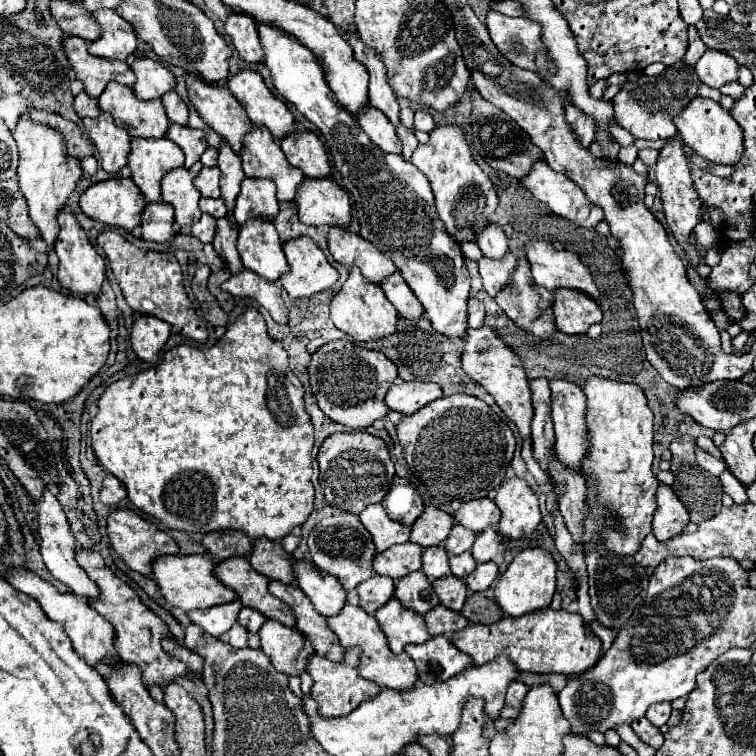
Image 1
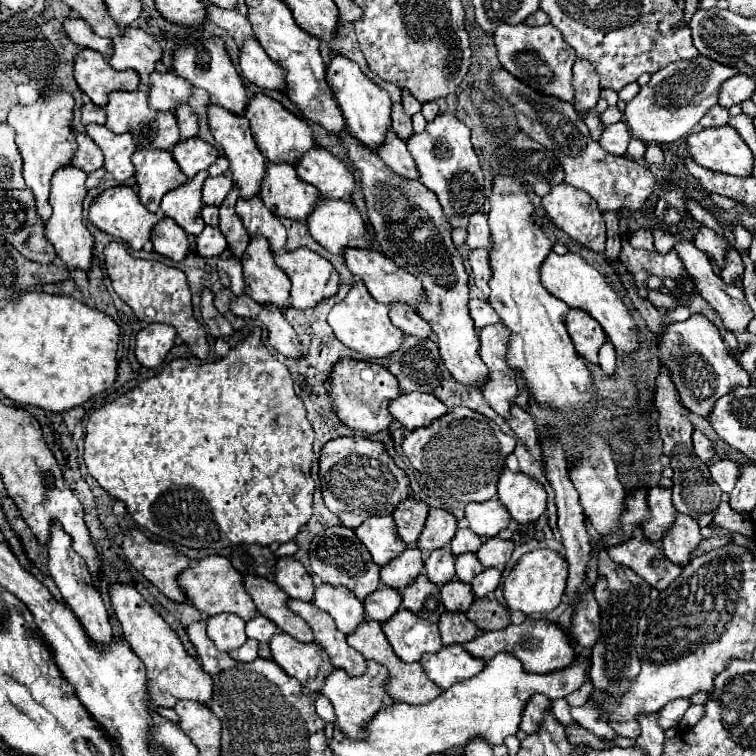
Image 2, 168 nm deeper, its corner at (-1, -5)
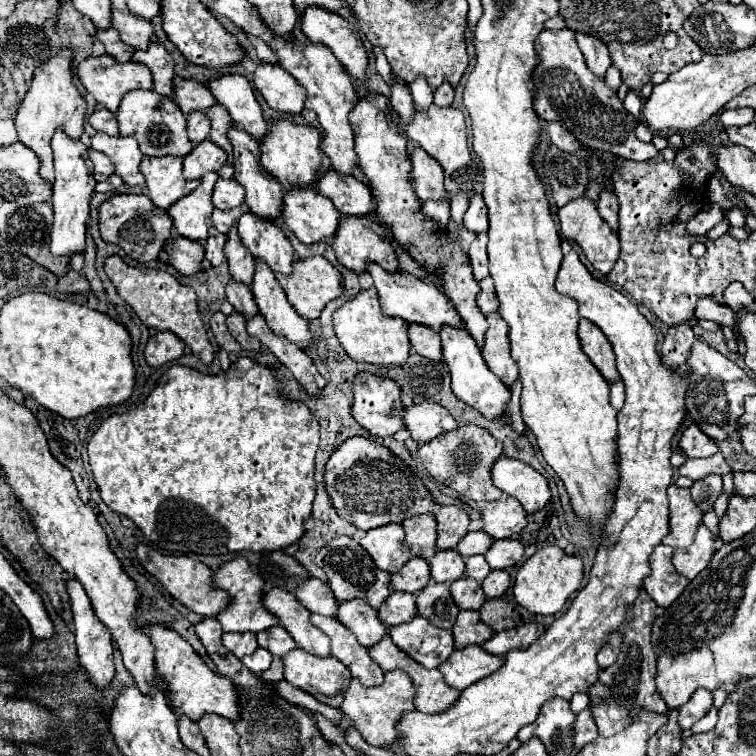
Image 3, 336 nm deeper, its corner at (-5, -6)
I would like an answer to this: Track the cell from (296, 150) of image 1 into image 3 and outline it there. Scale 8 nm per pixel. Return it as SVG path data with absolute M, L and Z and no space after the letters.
M328 170L316 186L318 192L330 198L332 204L346 216L368 216L374 212L370 188L354 176L344 176L336 170Z

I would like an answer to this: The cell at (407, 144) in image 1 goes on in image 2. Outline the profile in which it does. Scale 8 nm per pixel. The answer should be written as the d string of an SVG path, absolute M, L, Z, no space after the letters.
M394 103L392 105L392 131L402 139L402 141L406 141L406 139L410 139L412 137L412 121L410 121L410 117L404 113L404 109L402 109L402 103Z

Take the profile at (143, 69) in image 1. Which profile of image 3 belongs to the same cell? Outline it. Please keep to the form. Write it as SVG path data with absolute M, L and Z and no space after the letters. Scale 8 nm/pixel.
M186 80L182 84L176 84L174 94L176 94L176 104L180 106L180 110L184 114L194 112L194 110L206 110L212 104L218 104L218 100L212 96L210 88L196 80Z

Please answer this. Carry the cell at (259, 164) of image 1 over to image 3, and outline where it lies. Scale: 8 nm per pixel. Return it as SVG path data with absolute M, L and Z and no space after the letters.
M298 188L286 192L282 220L300 242L316 244L334 238L340 224L340 212L316 190Z

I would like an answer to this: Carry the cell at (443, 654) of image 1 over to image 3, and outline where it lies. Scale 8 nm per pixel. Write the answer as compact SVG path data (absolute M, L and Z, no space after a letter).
M468 646L454 650L452 656L440 666L448 686L456 690L466 690L474 682L494 674L504 664L504 656L492 656L484 652L482 646Z

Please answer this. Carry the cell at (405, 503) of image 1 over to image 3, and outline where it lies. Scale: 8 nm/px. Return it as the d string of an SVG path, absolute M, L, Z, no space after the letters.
M422 514L412 516L402 522L406 532L406 548L412 552L412 556L420 556L430 560L436 552L436 520L434 514Z

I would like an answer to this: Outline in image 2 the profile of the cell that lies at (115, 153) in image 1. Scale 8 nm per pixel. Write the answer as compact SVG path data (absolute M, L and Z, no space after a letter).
M86 125L86 133L92 137L92 141L102 149L104 153L104 169L120 183L124 183L128 177L134 175L134 165L130 161L132 153L136 151L136 145L132 141L132 135L112 133L106 125Z

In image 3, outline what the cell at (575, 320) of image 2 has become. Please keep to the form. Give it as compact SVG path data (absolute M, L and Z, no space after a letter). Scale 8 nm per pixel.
M582 318L580 328L578 328L578 336L580 336L580 342L582 342L584 354L600 370L600 374L606 378L606 382L612 384L612 382L620 380L612 346L608 344L608 338L600 332L600 328L596 328L596 324Z

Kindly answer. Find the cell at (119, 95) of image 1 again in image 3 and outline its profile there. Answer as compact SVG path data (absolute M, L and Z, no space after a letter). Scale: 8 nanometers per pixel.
M154 90L128 92L116 112L116 118L120 124L120 136L136 138L144 156L186 156L194 148L186 136L186 118L180 108L176 108L176 102Z

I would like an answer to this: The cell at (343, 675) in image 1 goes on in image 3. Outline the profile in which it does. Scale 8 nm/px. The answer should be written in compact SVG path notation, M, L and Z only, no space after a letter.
M394 670L394 672L388 672L384 676L384 684L372 686L372 688L364 688L360 684L360 680L352 678L350 688L344 694L344 702L342 702L340 710L346 712L356 722L354 724L356 730L362 734L362 738L368 744L384 748L384 746L392 744L394 740L398 740L396 724L402 718L402 714L406 710L416 710L414 696L416 696L416 692L414 692L414 684L412 684L410 676L406 672L402 672L402 670Z

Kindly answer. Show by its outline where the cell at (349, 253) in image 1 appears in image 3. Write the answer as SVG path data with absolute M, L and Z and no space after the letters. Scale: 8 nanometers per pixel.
M368 264L368 272L374 278L374 286L380 296L380 306L386 316L422 324L422 326L432 328L434 332L440 332L440 328L444 328L444 326L454 326L454 328L462 326L462 318L458 316L454 304L444 294L440 294L440 290L434 284L418 280L406 272L390 274L384 268L380 268L378 264Z

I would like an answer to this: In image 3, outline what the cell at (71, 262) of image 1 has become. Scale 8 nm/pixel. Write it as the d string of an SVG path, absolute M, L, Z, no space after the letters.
M56 130L52 136L52 152L54 152L54 166L56 166L56 182L54 182L54 196L52 196L52 210L54 210L54 228L52 228L52 252L74 254L84 252L84 234L86 234L86 220L90 214L88 198L94 192L96 180L92 176L94 164L88 160L88 146L80 140L72 140L66 136L64 130Z

